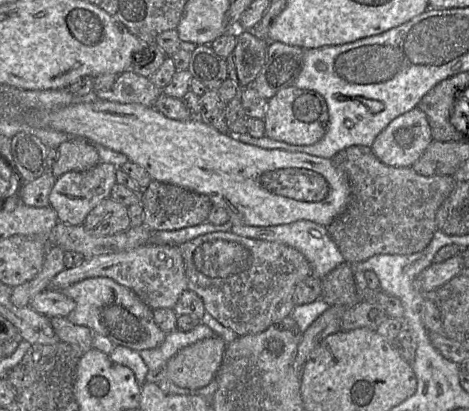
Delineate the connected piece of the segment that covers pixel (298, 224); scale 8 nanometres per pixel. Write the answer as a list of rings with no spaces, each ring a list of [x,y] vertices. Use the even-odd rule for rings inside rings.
[[[298,220],[274,226],[233,225],[230,232],[252,239],[279,242],[295,248],[306,258],[311,267],[312,276],[315,278],[322,279],[334,268],[345,262],[326,227],[309,220]]]

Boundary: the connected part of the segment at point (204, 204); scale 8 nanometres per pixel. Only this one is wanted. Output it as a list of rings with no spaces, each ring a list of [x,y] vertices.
[[[152,180],[140,193],[140,203],[144,210],[144,219],[141,226],[155,231],[173,231],[195,226],[207,221],[213,206],[210,199],[180,186]]]

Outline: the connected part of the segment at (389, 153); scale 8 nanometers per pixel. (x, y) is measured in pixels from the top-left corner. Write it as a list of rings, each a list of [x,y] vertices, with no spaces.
[[[416,107],[391,121],[371,149],[388,166],[412,167],[432,141],[427,116]]]

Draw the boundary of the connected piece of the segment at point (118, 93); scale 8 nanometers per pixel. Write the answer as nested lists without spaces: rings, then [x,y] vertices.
[[[131,69],[118,75],[113,86],[107,91],[96,91],[95,98],[123,104],[137,103],[154,107],[162,89],[155,86],[149,79],[136,74]]]

